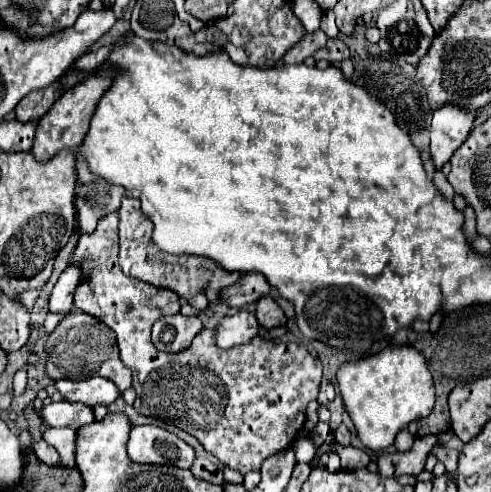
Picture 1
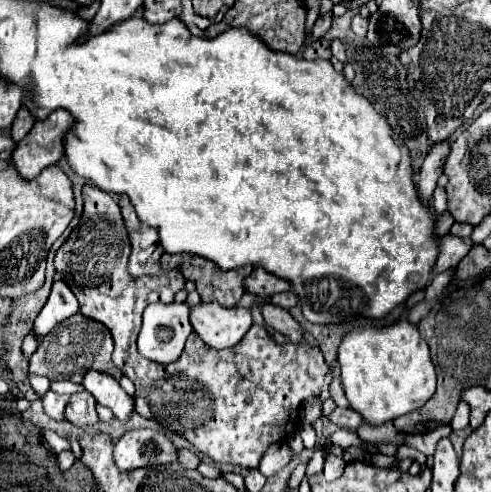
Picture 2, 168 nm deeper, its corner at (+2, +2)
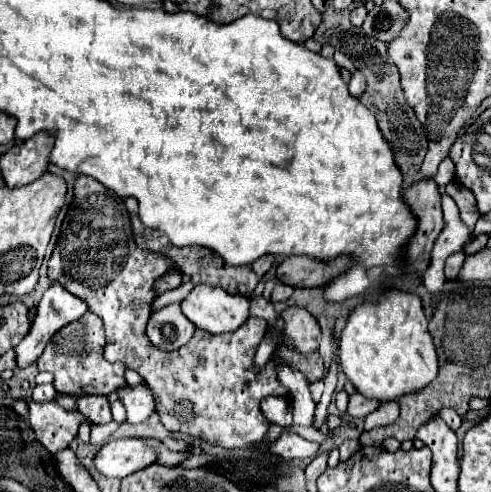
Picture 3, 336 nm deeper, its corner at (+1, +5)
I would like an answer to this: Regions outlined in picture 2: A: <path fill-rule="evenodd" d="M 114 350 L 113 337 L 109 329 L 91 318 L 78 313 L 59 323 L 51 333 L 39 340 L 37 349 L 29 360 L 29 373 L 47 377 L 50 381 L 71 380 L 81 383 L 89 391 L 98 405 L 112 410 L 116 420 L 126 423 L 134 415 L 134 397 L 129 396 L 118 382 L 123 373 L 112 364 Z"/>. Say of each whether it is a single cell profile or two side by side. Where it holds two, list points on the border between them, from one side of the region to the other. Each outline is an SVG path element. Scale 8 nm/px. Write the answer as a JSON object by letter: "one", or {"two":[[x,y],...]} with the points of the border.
{"A":{"two":[[82,381],[82,377],[90,369],[103,371],[117,381]]}}

